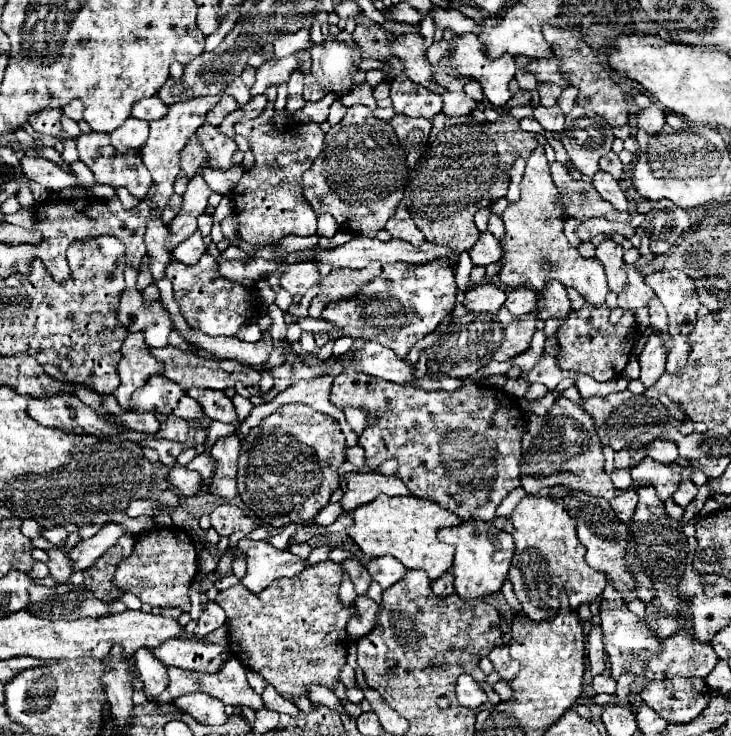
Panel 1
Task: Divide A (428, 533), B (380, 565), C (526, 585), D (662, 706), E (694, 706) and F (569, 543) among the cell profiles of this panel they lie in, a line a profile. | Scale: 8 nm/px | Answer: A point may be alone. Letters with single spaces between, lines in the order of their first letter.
A
B
C F
D E

